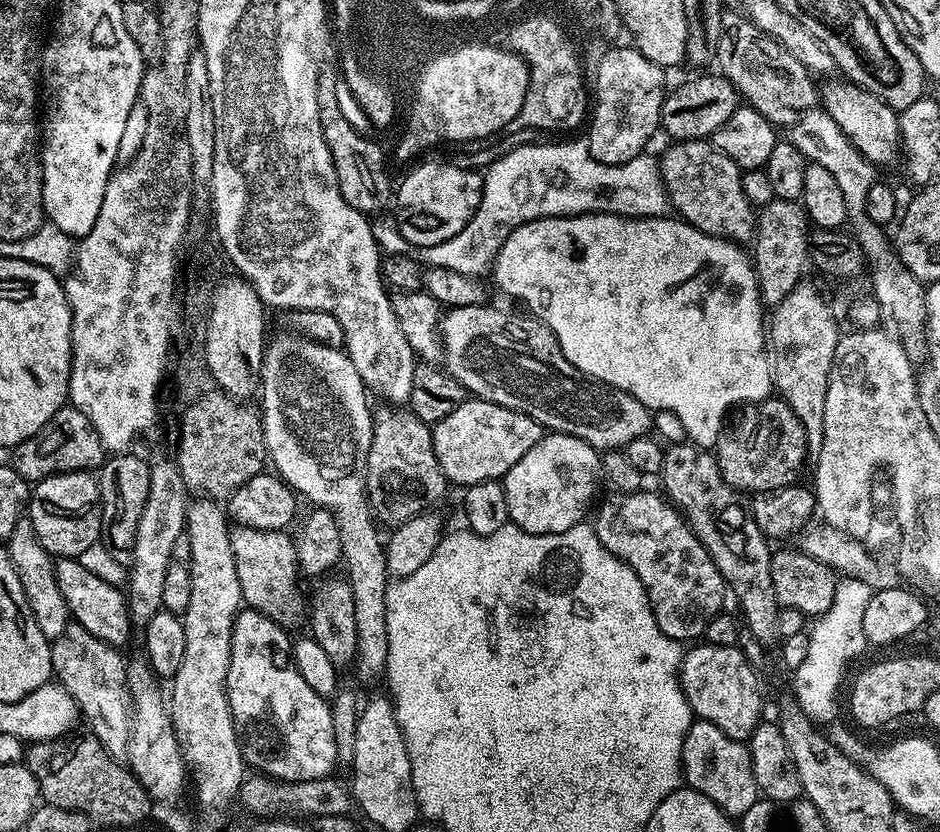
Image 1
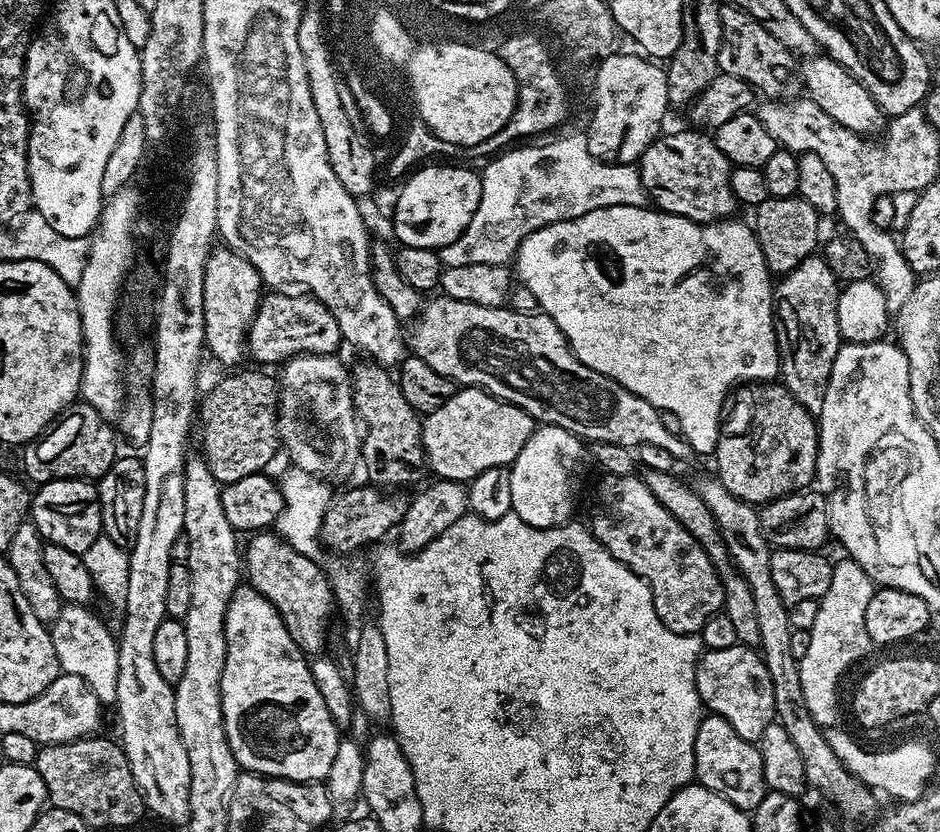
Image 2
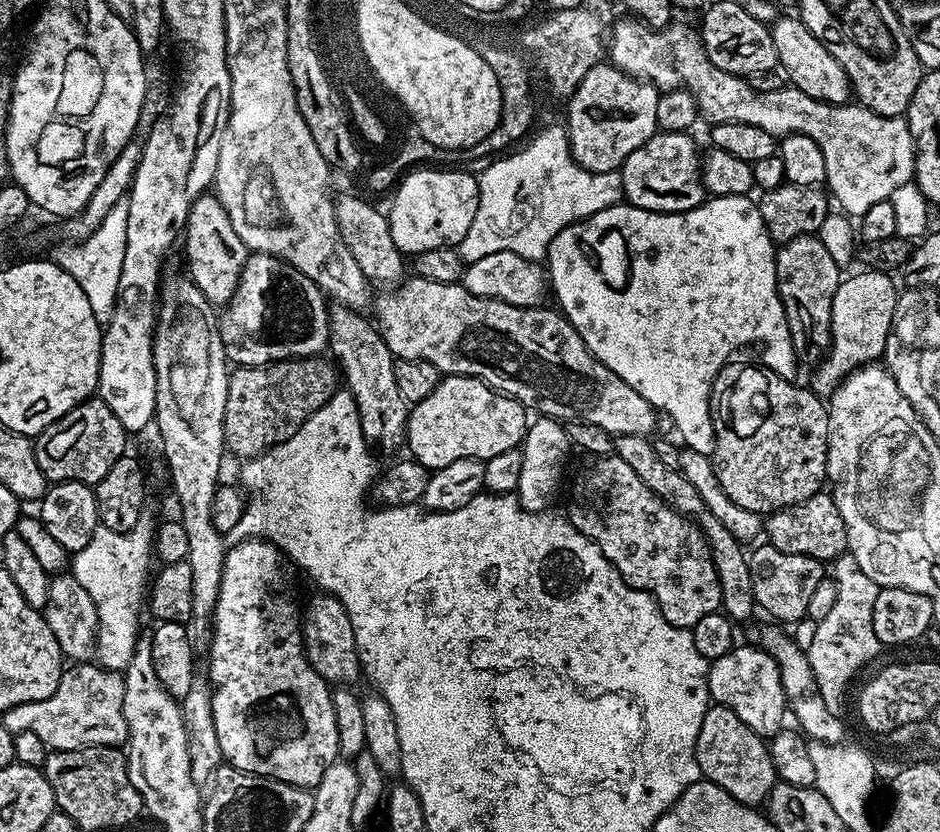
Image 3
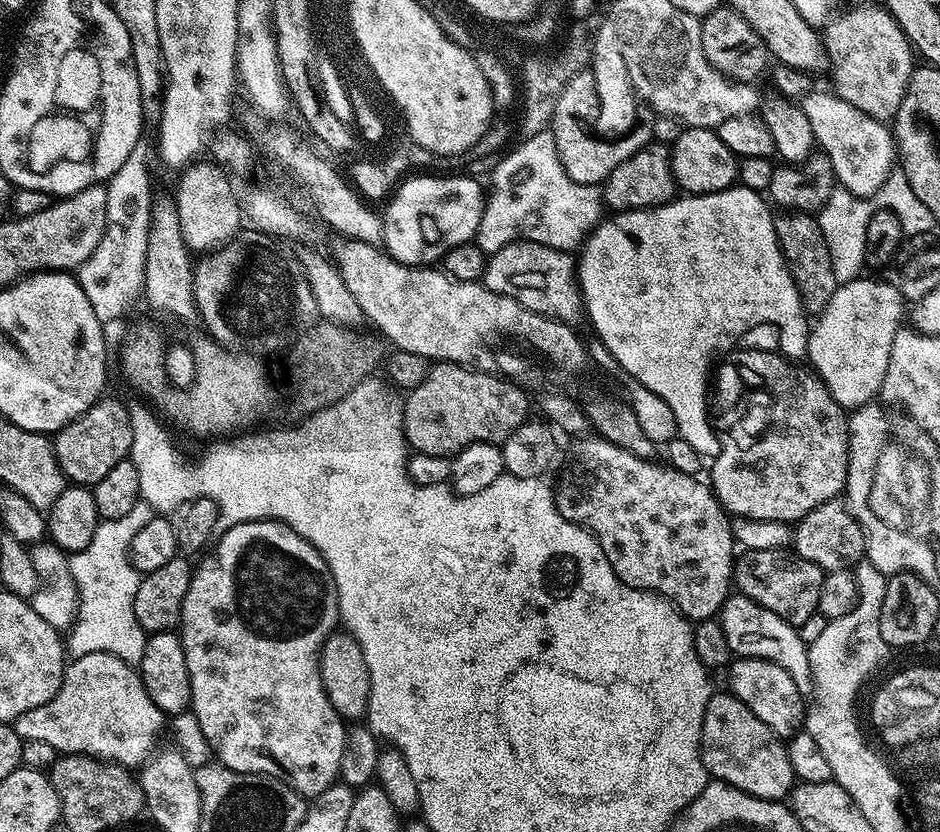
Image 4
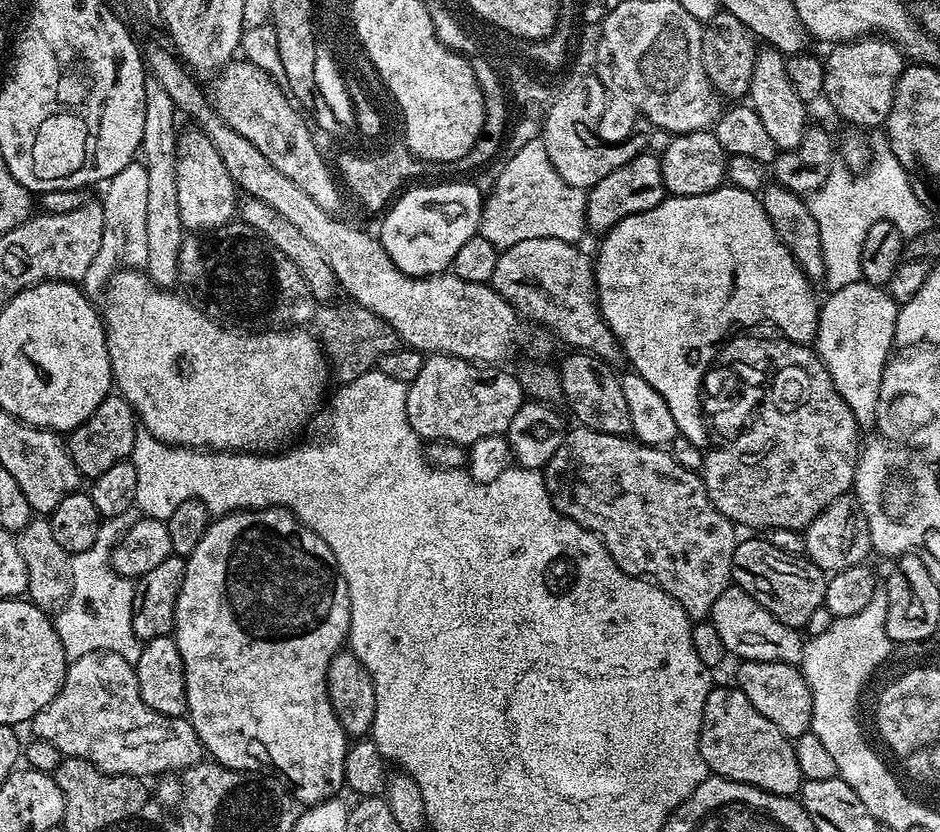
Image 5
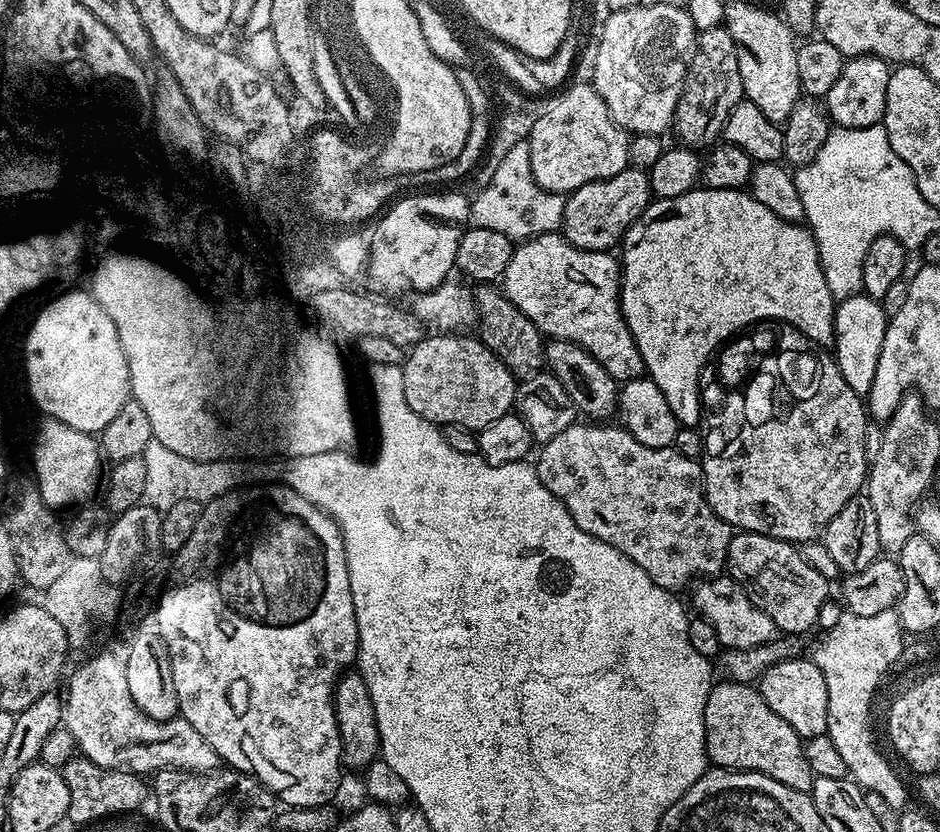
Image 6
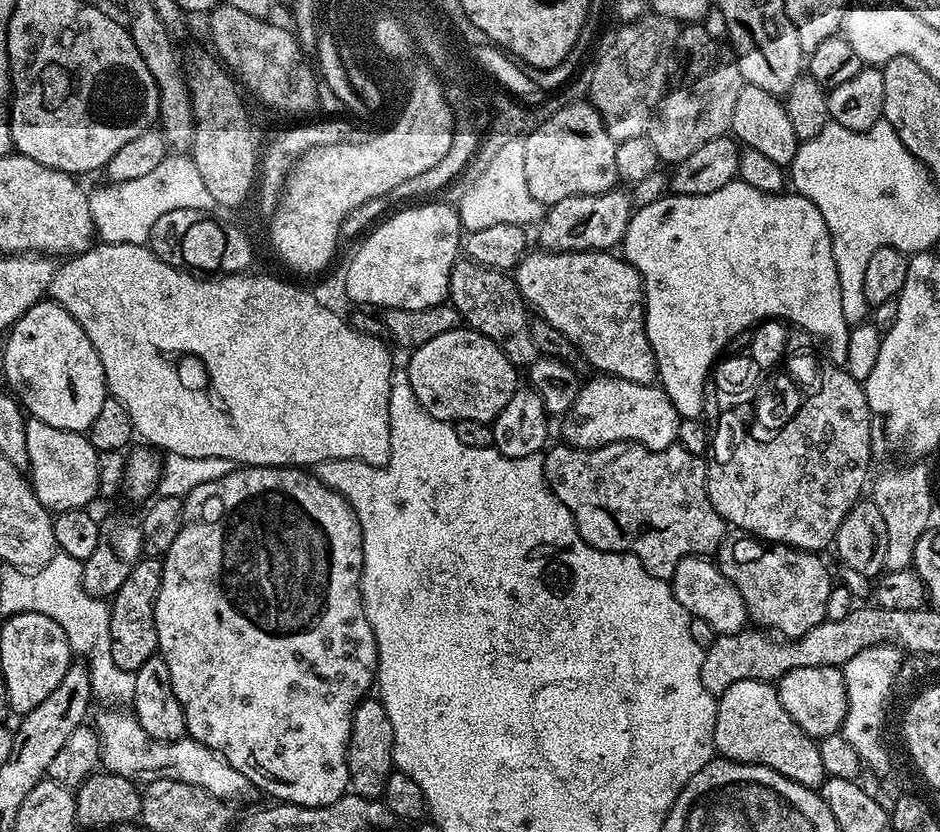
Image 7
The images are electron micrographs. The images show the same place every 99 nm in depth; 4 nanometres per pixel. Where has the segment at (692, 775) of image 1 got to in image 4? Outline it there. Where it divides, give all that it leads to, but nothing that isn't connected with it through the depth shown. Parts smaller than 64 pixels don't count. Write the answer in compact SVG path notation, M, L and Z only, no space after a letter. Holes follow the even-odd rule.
M713 691L710 702L706 702L706 714L702 718L700 757L706 766L709 777L713 781L729 784L746 794L757 796L763 800L783 801L794 787L787 743L781 737L776 736L774 730L770 730L770 726L766 726L766 722L762 722L762 718L757 717L754 710L750 710L750 706L746 706L746 702L742 702L737 696L732 695L731 691L723 691Z

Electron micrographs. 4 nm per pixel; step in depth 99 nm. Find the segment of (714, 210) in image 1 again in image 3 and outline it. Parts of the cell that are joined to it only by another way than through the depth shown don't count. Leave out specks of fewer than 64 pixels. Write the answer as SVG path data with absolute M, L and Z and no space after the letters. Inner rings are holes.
M656 131L651 138L618 169L622 178L624 200L635 208L651 212L685 212L694 210L706 199L704 181L700 178L701 149L696 149L687 132Z

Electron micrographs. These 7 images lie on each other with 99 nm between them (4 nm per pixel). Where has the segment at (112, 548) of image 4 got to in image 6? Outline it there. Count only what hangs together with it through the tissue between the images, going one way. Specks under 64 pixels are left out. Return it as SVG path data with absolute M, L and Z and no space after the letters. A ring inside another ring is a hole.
M72 556L62 572L58 574L58 578L54 578L54 582L50 582L50 586L43 589L42 596L44 596L42 606L50 614L50 618L54 618L58 626L62 626L68 639L68 647L73 653L100 648L111 638L112 632L114 636L114 629L118 624L118 609L122 603L122 592L117 585L106 582L106 578L102 578L100 565L93 557Z

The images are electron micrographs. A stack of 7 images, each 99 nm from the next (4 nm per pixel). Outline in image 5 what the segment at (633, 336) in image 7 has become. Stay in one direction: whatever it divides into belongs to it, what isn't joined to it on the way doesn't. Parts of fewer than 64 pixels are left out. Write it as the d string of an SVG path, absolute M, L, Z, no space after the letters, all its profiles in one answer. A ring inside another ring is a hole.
M526 238L526 242L518 242L514 246L503 249L498 258L498 266L494 266L494 278L490 287L506 302L512 305L521 317L527 318L533 325L541 324L553 337L561 336L573 349L590 352L599 360L613 366L622 360L620 341L610 330L600 313L600 303L596 301L596 269L590 256L576 244L567 244L554 238Z

